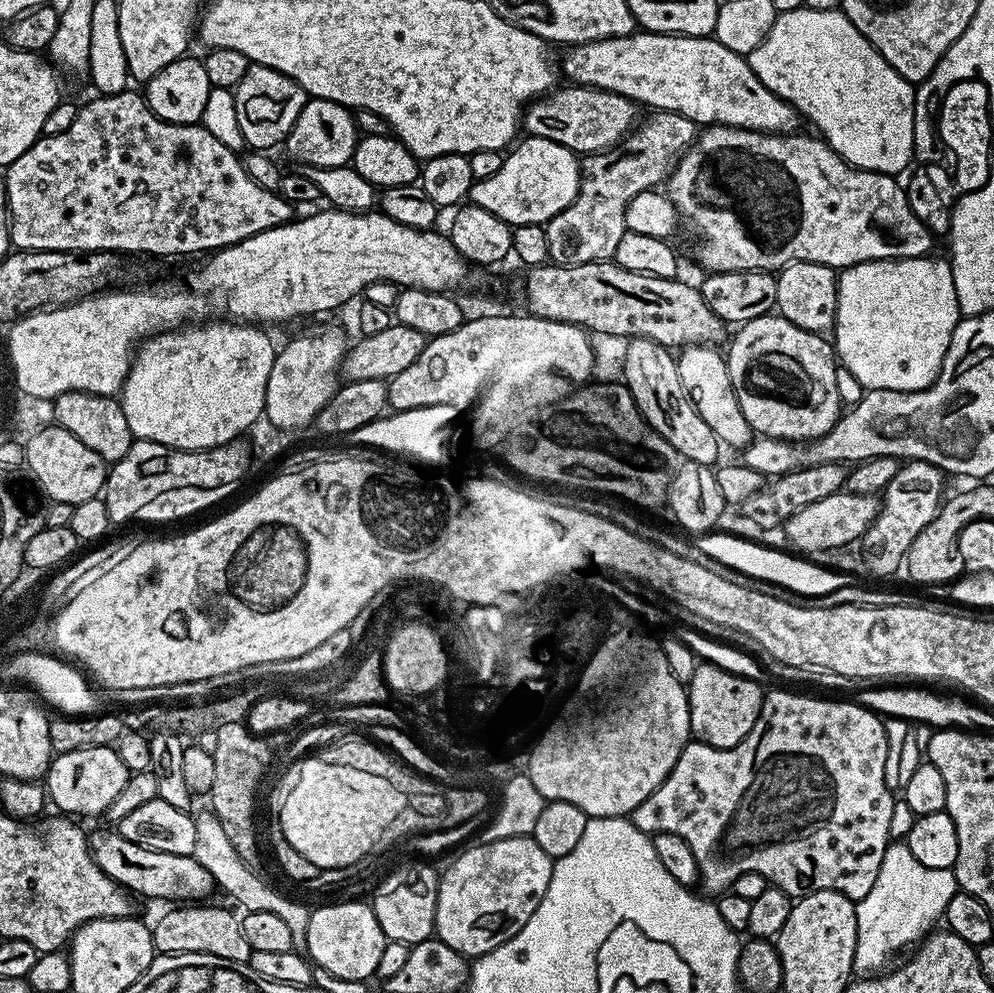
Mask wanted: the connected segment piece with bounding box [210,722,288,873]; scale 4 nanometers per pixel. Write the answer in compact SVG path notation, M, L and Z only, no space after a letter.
M230 722L222 726L216 732L218 746L215 747L212 757L214 758L214 786L210 793L210 808L215 812L222 829L230 840L234 850L242 862L250 870L259 873L260 848L256 845L256 824L252 821L252 811L256 808L256 787L268 768L275 752L287 749L284 740L269 740L267 736L258 736L248 729L247 723L239 724Z

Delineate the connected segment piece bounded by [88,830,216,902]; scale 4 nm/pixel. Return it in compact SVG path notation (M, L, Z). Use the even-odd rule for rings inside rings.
M108 830L112 832L96 832L88 836L88 848L92 852L94 862L98 862L98 866L102 870L102 874L106 874L115 884L127 890L129 893L135 894L137 897L146 896L156 900L172 900L168 902L200 902L212 890L215 891L215 882L210 876L210 872L203 868L193 855L176 855L166 854L165 851L152 851L146 846L138 846L134 842L130 842L126 838L122 838L119 830Z

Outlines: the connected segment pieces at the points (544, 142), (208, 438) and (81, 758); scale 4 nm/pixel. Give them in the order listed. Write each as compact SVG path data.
M525 135L523 139L505 155L498 174L475 181L467 199L482 206L482 210L490 210L490 214L498 214L507 224L545 225L554 214L562 214L562 210L574 202L580 189L581 161L577 153L566 146L558 146L558 142L550 142L550 138Z
M196 322L191 326L181 327L179 330L161 332L159 334L153 334L147 337L147 339L145 339L143 343L141 343L139 347L135 349L132 369L128 371L128 377L124 379L124 387L118 396L122 410L126 414L126 422L130 422L130 430L132 431L133 437L138 440L149 440L150 442L162 443L168 448L177 448L182 451L202 451L204 448L222 446L223 444L229 443L232 440L243 437L245 435L243 432L246 431L247 428L250 427L256 419L261 419L261 417L264 416L264 403L266 402L266 382L270 382L270 370L274 366L274 358L276 357L276 353L278 351L277 345L272 345L271 338L268 337L264 332L267 331L265 331L263 327L249 326L244 322Z
M94 746L82 750L61 752L48 766L46 796L61 808L61 813L73 817L96 816L107 813L110 802L118 798L122 786L126 786L129 770L122 758L118 758L115 747Z

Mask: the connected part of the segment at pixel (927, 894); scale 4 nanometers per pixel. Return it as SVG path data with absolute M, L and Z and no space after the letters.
M889 843L882 858L882 870L878 870L878 878L874 878L874 890L856 904L858 942L854 954L855 971L860 974L879 973L895 952L902 951L907 944L915 945L929 935L934 926L932 923L943 917L957 890L953 869L934 870L922 866L922 862L910 854L907 843Z

